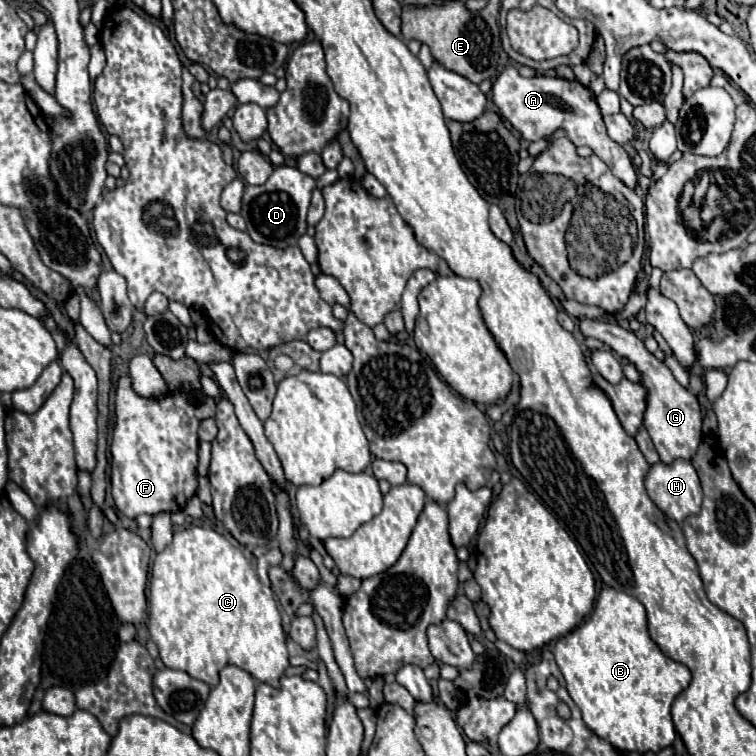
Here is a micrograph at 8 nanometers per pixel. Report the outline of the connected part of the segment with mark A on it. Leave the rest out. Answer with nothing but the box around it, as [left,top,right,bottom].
[493,66,637,186]

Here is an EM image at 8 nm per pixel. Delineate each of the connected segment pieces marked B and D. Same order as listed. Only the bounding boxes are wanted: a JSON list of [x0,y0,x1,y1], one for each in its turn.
[[553,588,691,752],[241,164,315,248]]

